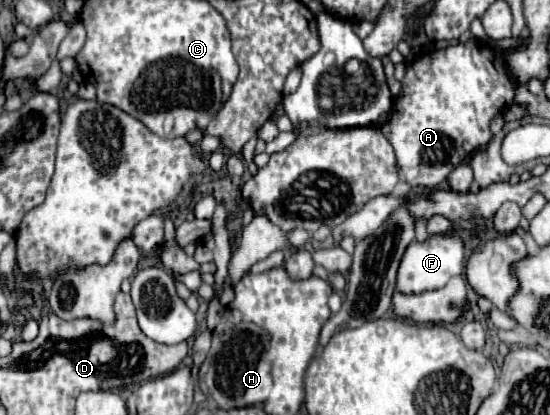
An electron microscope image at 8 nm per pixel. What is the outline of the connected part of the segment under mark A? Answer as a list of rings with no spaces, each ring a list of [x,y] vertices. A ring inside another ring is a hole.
[[[470,39],[460,45],[450,45],[446,49],[430,51],[418,57],[402,79],[402,91],[394,99],[394,107],[388,115],[388,121],[382,123],[382,133],[396,151],[396,165],[402,183],[408,183],[412,189],[436,189],[448,179],[454,167],[464,163],[476,149],[482,149],[492,139],[490,121],[508,109],[516,95],[516,83],[510,79],[504,59],[484,43]]]

